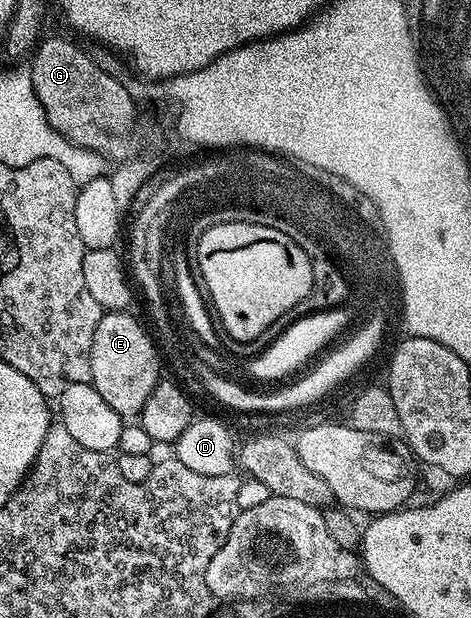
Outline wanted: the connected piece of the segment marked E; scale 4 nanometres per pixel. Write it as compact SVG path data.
M103 311L100 322L96 326L96 334L92 334L90 383L100 394L100 398L104 398L104 402L108 402L108 406L112 406L112 410L116 410L124 418L137 417L141 413L144 402L148 402L148 394L152 394L152 390L136 390L136 370L140 372L142 360L144 366L148 368L146 362L152 360L150 352L149 340L146 340L146 336L143 336L134 321L114 322L114 312Z

